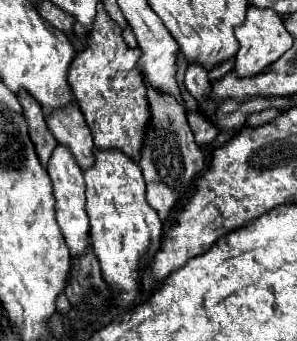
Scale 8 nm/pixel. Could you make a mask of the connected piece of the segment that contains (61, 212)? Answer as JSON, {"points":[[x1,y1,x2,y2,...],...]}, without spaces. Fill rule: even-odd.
{"points":[[56,145,48,165,48,175,52,179,54,185,54,197,56,197,56,221,62,229,62,235,66,239,66,245,70,249,72,255,80,255,86,251,86,247,90,245,90,225,88,225,88,215,86,215,86,187,84,187,84,175,80,165,76,163,76,159,72,157,70,149,64,145]]}

